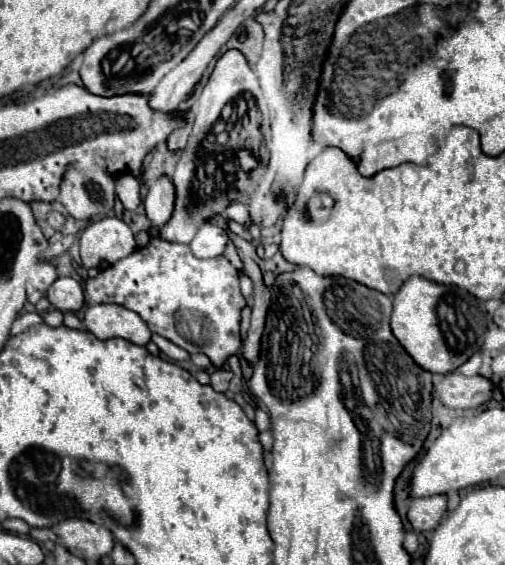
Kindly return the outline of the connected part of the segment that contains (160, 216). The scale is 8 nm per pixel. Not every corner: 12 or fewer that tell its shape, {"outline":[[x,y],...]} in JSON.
{"outline":[[166,174],[154,180],[144,200],[158,228],[174,214],[176,186]]}

